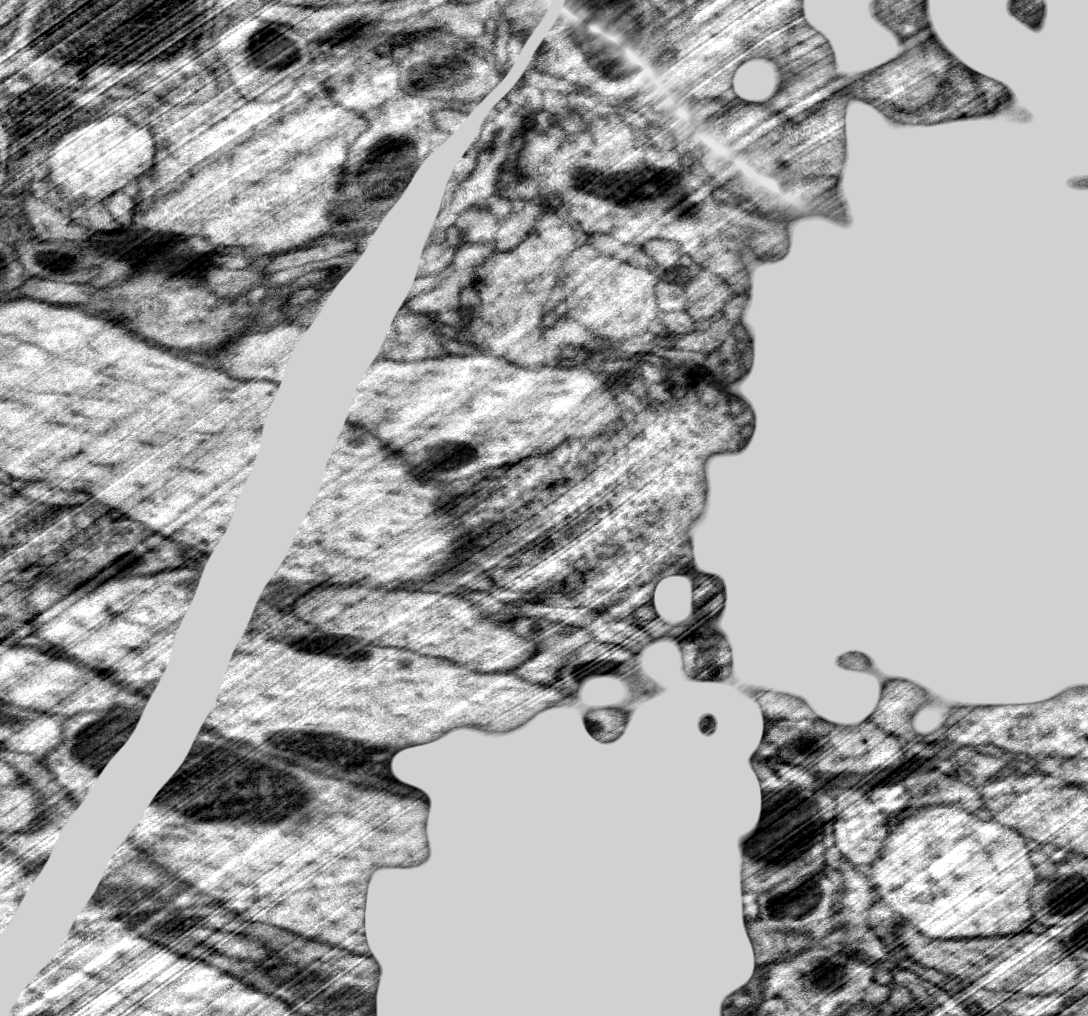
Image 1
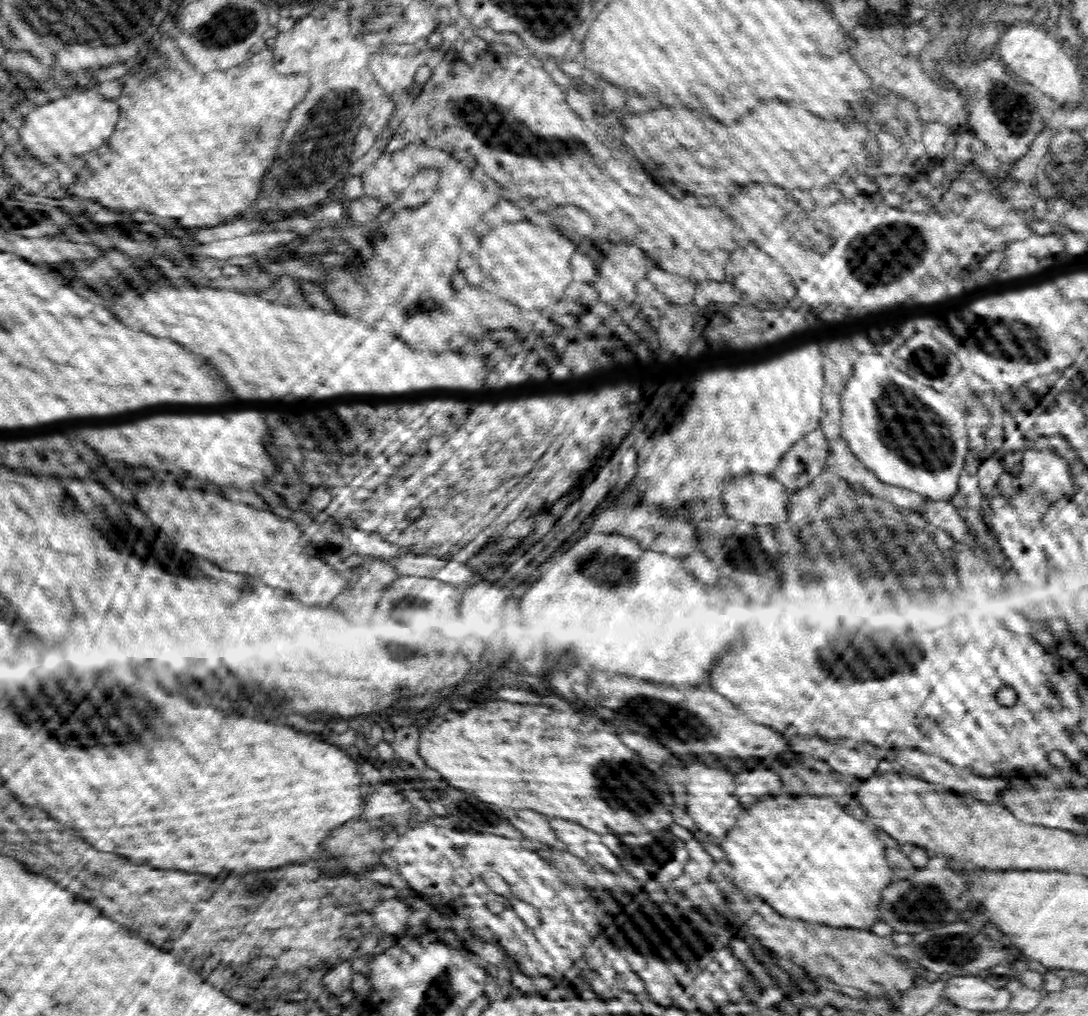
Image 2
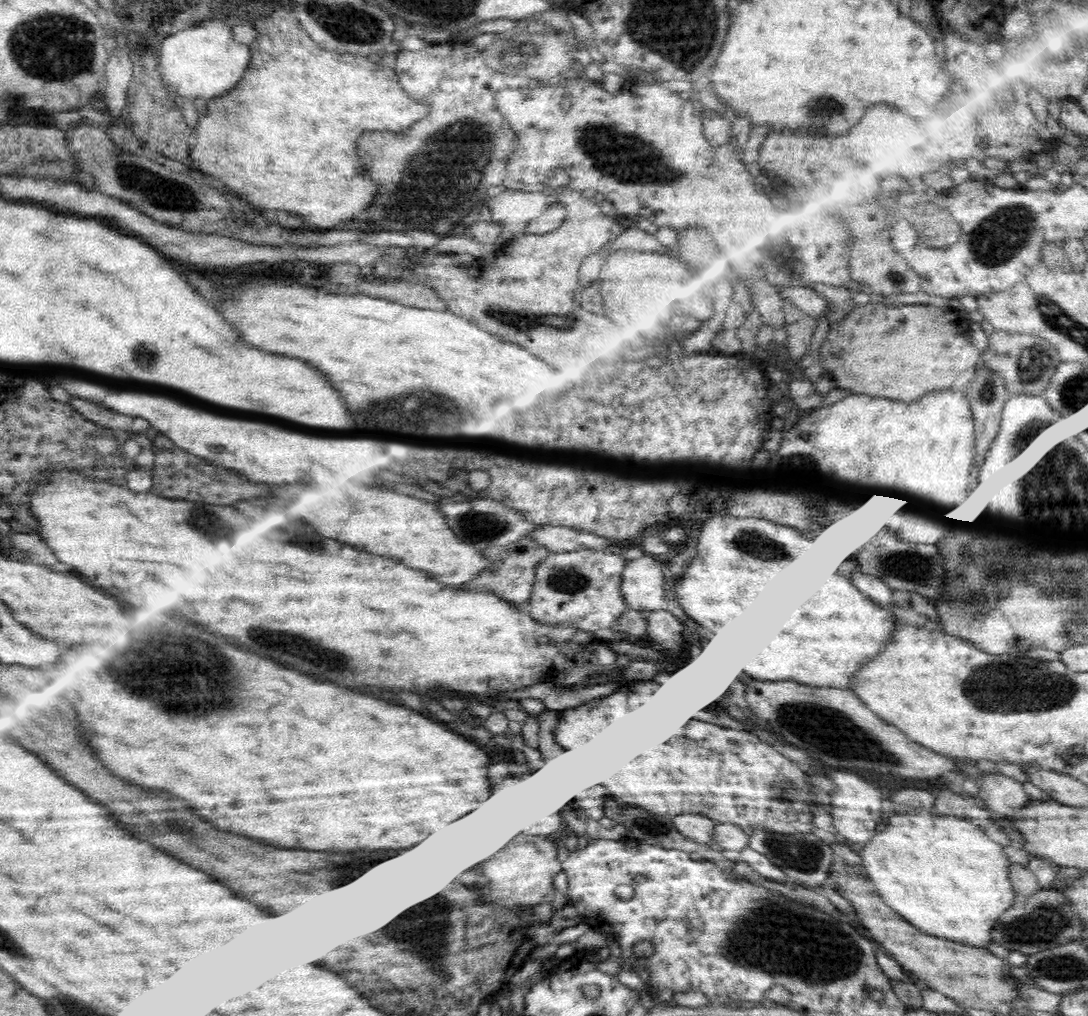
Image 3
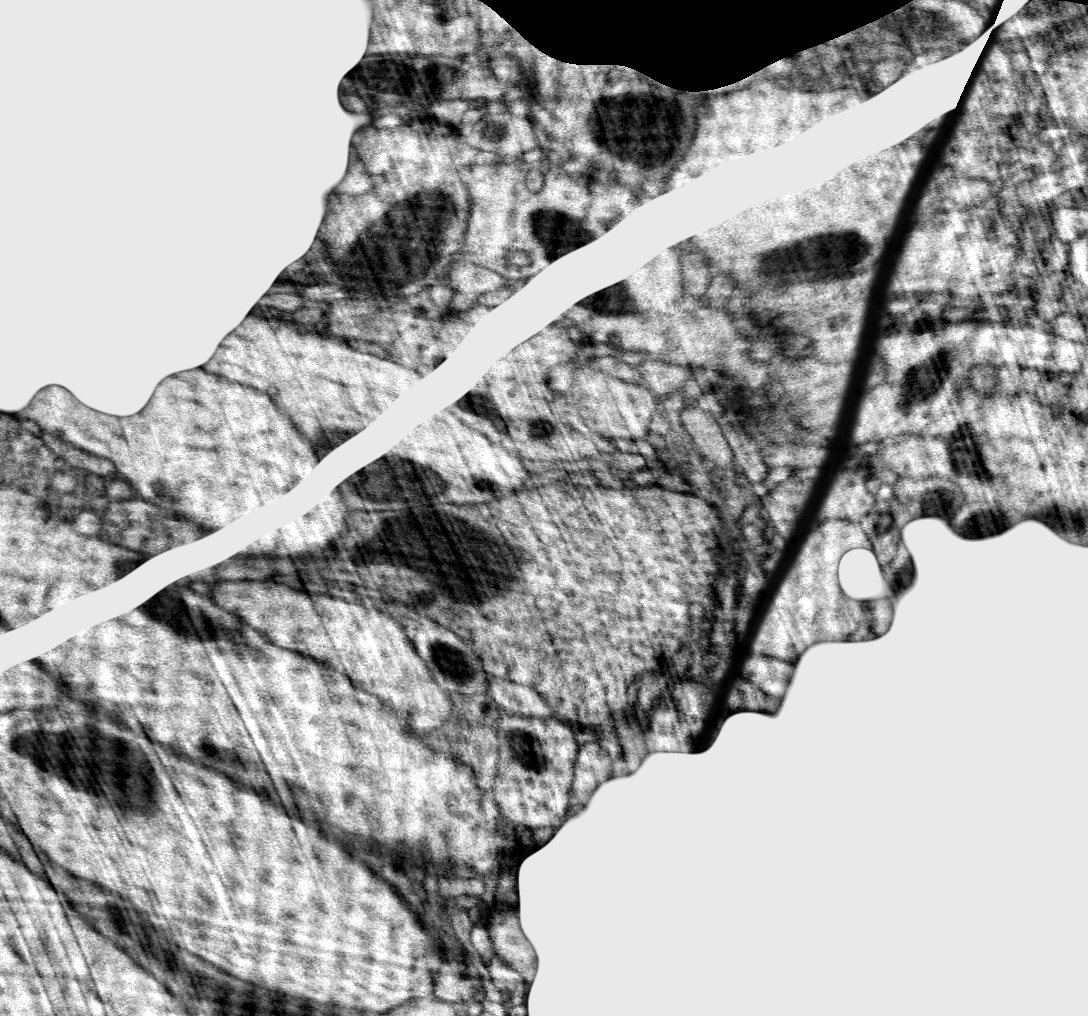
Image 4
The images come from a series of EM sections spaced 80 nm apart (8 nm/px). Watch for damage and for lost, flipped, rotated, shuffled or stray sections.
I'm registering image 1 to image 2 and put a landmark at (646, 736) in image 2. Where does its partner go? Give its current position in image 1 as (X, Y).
(790, 766)

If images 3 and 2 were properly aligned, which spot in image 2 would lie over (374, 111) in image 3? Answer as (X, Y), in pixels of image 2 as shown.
(246, 105)

